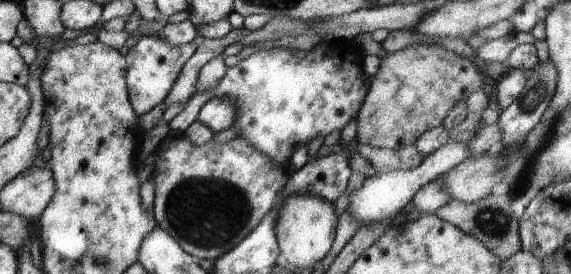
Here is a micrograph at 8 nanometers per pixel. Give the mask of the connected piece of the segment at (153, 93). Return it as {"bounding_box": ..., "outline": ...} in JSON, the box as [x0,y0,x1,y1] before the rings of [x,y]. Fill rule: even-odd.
{"bounding_box":[123,36,196,117],"outline":[[[139,36],[136,44],[123,56],[125,61],[125,84],[132,111],[136,117],[152,109],[168,95],[174,81],[179,76],[182,65],[194,53],[196,45],[188,42],[171,46],[154,36]]]}

